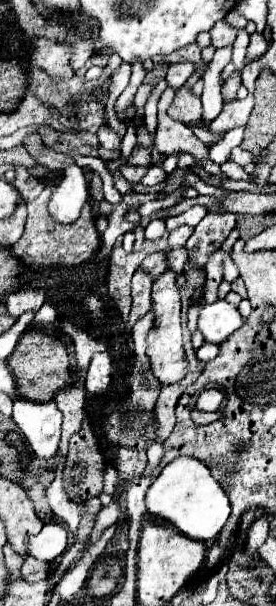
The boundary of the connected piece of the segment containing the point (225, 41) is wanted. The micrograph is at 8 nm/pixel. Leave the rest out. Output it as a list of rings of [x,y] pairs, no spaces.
[[[225,20],[217,22],[209,32],[211,32],[211,46],[213,46],[213,48],[231,46],[231,44],[235,42],[235,36],[237,36],[237,30],[231,28]]]

